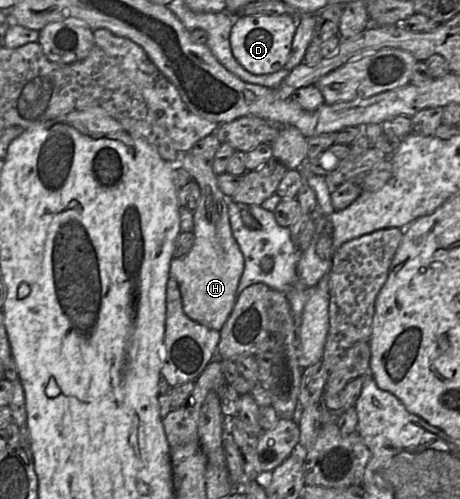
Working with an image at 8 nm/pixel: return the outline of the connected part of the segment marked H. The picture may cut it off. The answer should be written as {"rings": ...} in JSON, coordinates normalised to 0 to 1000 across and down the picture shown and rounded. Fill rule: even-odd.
{"rings":[[[417,305],[393,307],[389,331],[404,339],[435,375],[435,401],[422,427],[422,489],[396,517],[376,517],[370,555],[389,569],[400,627],[417,641],[465,661],[480,661],[513,603],[513,581],[530,539],[530,515],[498,443],[493,395],[474,373],[459,325]]]}

